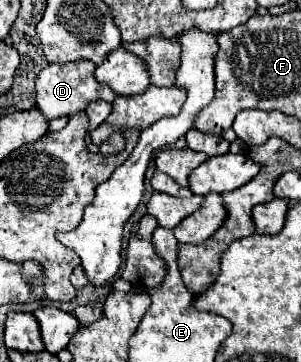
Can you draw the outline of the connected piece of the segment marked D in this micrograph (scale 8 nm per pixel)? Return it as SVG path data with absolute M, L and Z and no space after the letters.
M87 59L73 61L73 63L63 63L63 65L47 65L41 69L37 75L37 107L47 119L55 119L61 115L75 115L77 111L83 111L91 101L103 99L113 103L117 99L117 93L105 83L99 83L93 75L95 65L89 63Z

